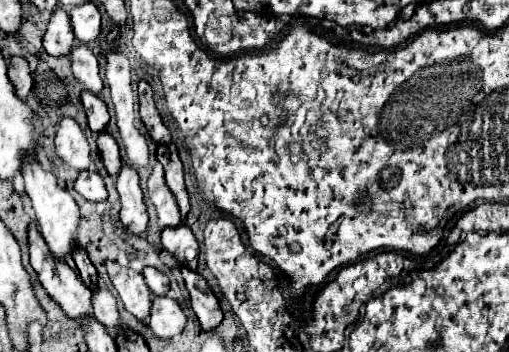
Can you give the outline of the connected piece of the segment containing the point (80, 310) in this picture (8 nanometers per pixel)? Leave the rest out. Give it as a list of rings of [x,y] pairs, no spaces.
[[[29,222],[27,228],[27,236],[29,236],[29,254],[31,254],[31,266],[39,276],[39,282],[43,284],[43,288],[47,290],[47,294],[59,302],[59,306],[71,316],[71,318],[79,318],[83,324],[89,320],[91,314],[91,290],[81,282],[81,278],[77,276],[77,272],[69,266],[67,260],[55,260],[55,256],[51,256],[51,252],[47,252],[47,244],[43,240],[43,236],[39,236],[37,224]]]

